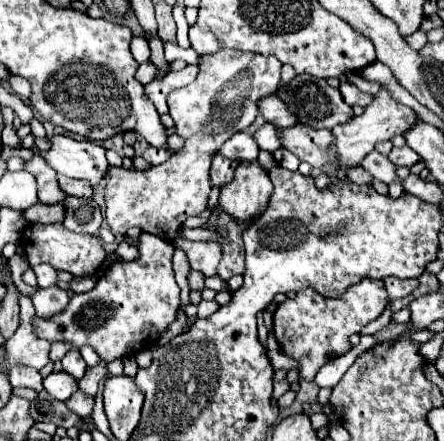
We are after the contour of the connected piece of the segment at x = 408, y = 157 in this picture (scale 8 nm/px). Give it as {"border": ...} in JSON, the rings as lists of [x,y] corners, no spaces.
{"border":[[[407,145],[405,147],[393,147],[391,153],[389,153],[389,159],[395,165],[405,165],[405,167],[413,167],[419,161],[417,153],[411,147],[407,147]]]}

